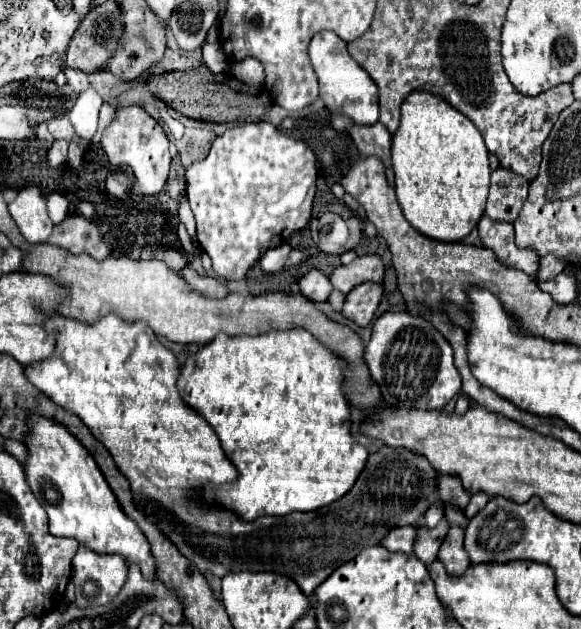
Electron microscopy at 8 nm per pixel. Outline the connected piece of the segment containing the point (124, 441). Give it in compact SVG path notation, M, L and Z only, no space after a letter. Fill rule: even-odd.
M108 314L106 318L100 318L92 324L72 318L50 318L44 322L44 326L56 334L52 358L24 366L26 378L52 402L76 414L90 428L94 438L98 438L112 454L118 470L128 478L138 510L150 522L154 522L176 544L176 548L200 568L202 574L212 572L214 576L222 578L230 572L244 570L276 572L294 578L302 592L312 596L314 590L338 566L356 558L362 548L378 546L394 526L406 526L422 520L430 504L438 502L434 488L436 472L430 462L424 456L404 448L388 446L382 446L378 452L368 456L360 478L346 496L320 510L292 512L282 518L262 516L254 522L244 522L228 510L208 508L200 502L194 502L194 484L232 482L238 472L228 462L222 446L218 446L220 440L208 422L182 402L176 388L180 370L176 356L156 340L156 334L150 330L150 326L146 326L146 322L122 322L122 318L116 314ZM422 482L426 482L426 500L420 498Z

